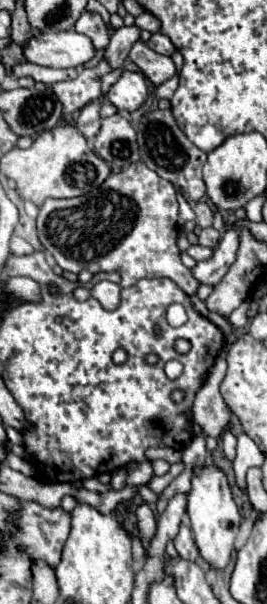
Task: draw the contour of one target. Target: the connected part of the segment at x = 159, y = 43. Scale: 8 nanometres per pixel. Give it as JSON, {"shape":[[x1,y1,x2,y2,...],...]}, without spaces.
{"shape":[[161,32,151,34,147,46,149,46,151,50,159,52,159,54,165,54,165,56,171,56,171,54,175,52,175,46,173,46,173,42,169,40,169,36,165,36,165,34,161,34]]}

